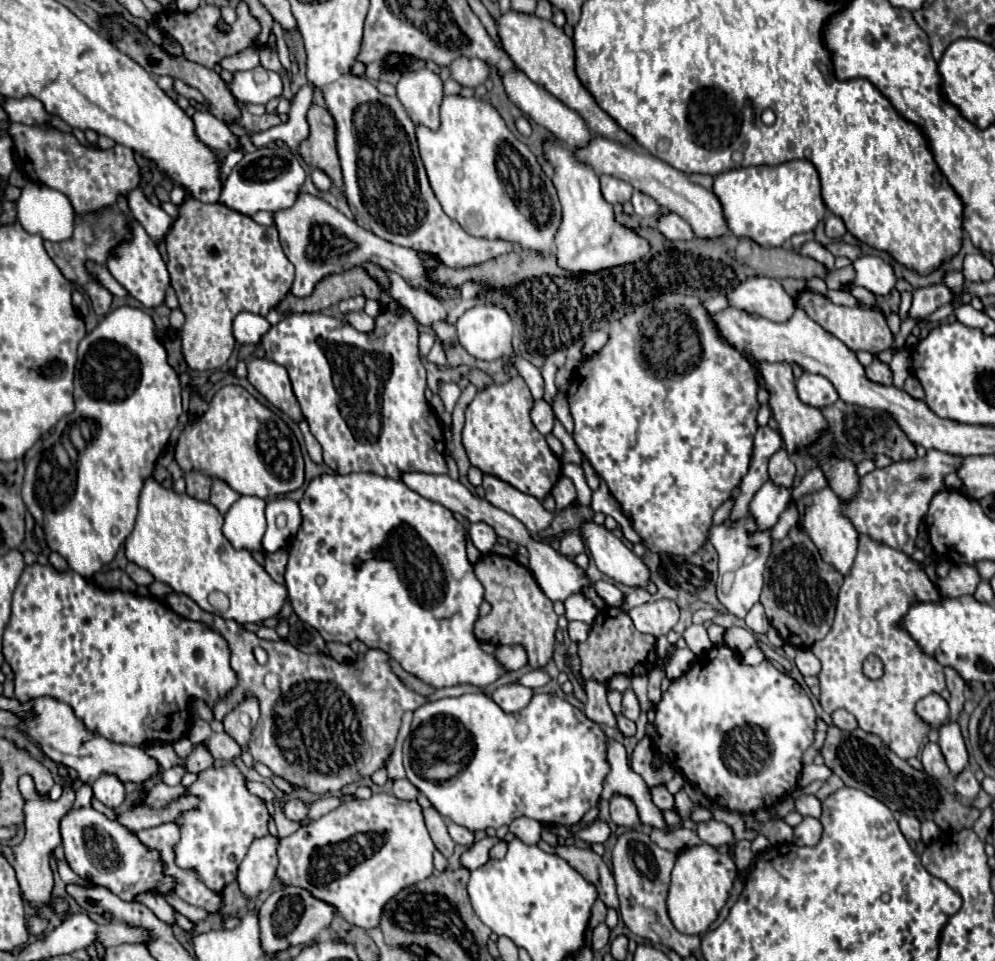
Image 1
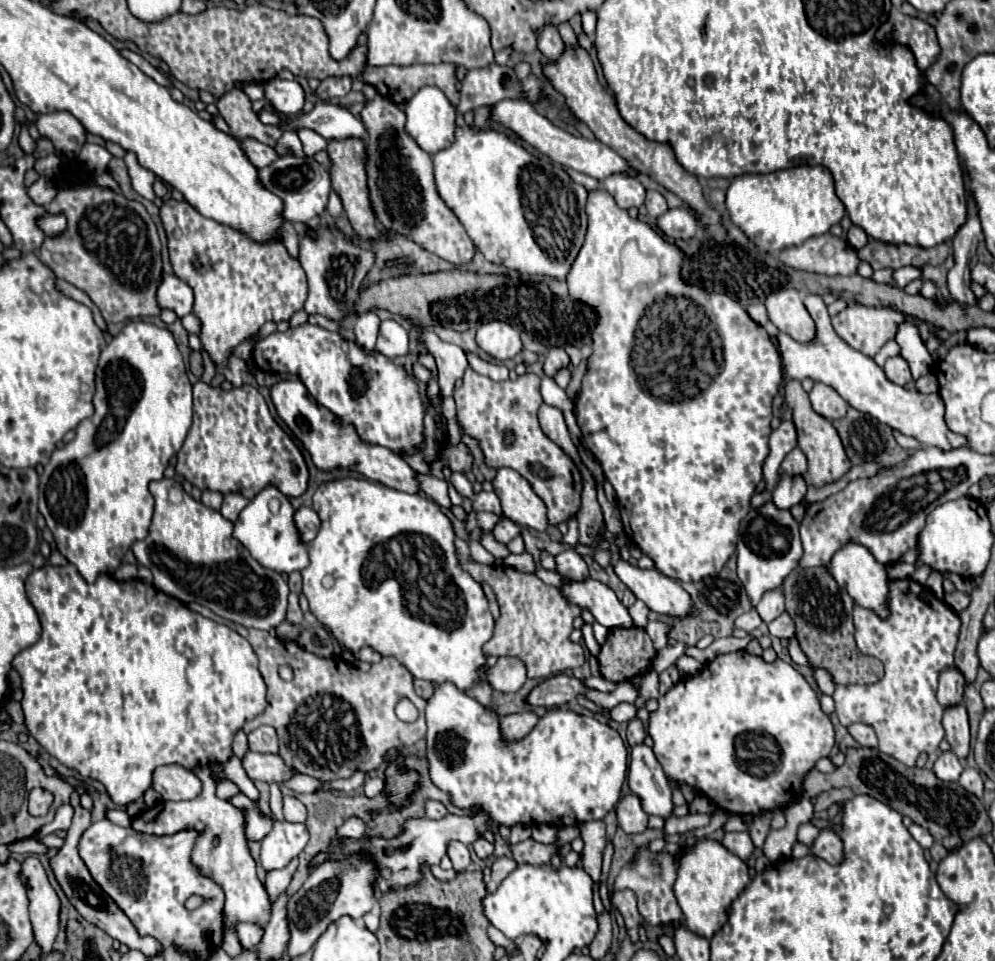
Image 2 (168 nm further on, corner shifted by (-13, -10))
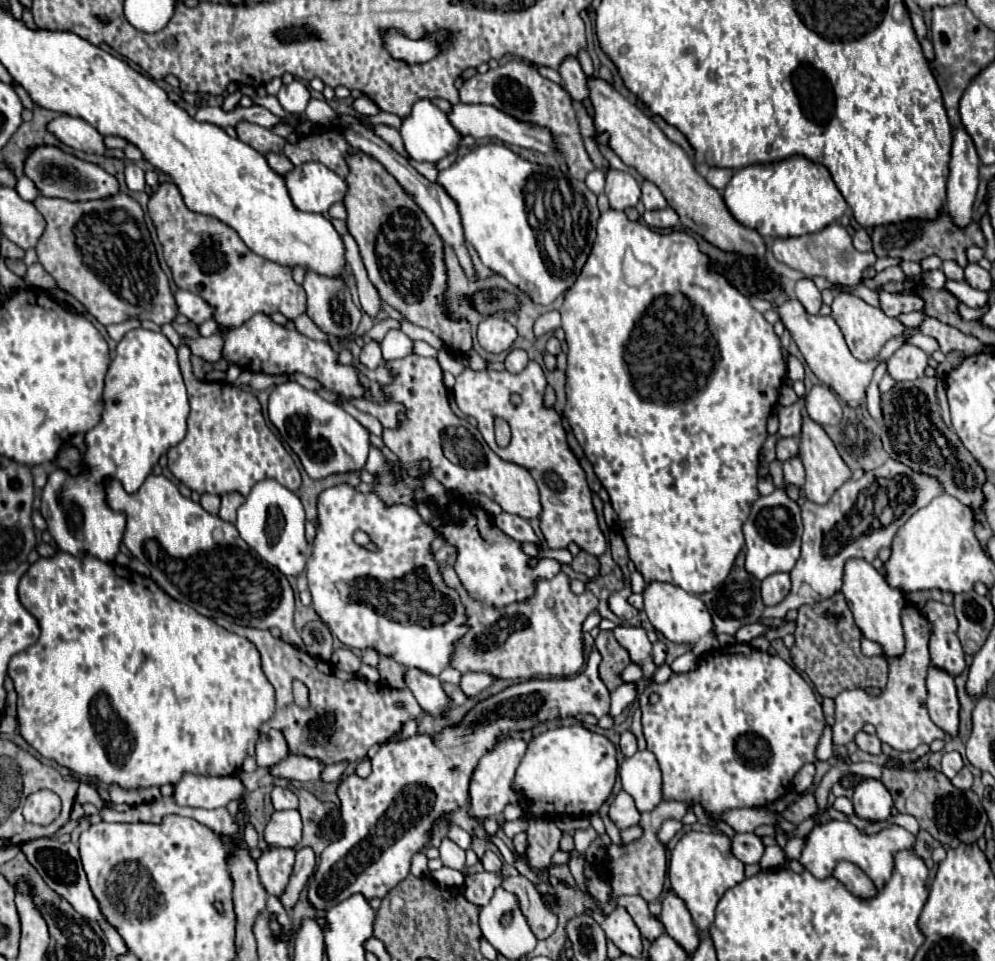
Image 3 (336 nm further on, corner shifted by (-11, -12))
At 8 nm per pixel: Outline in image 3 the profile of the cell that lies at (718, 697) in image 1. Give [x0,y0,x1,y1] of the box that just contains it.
[640,644,826,814]

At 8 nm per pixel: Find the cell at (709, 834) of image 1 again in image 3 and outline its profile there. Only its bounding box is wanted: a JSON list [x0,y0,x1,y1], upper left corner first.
[732,834,764,864]

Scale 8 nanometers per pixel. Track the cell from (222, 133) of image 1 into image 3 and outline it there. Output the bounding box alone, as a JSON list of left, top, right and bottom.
[266,152,294,176]

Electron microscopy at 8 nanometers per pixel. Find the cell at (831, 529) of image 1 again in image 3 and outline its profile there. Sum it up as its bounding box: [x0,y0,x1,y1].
[842,558,906,658]

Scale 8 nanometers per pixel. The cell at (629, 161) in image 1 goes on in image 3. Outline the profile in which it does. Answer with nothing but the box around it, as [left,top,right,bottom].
[448,104,558,154]

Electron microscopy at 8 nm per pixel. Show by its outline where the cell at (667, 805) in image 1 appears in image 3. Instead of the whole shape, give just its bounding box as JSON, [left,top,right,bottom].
[620,750,660,812]

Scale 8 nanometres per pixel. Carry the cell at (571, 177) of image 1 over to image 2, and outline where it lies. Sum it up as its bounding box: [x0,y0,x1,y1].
[566,186,782,582]

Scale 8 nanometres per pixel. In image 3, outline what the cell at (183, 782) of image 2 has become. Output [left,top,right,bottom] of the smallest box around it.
[174,774,246,808]

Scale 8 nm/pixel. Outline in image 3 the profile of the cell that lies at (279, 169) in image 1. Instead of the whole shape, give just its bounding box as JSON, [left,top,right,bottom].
[284,162,348,214]

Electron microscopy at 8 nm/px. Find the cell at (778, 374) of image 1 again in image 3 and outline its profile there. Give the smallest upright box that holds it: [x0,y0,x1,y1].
[800,414,852,504]

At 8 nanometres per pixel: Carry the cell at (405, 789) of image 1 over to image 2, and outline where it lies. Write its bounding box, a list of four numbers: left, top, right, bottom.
[424,800,448,818]

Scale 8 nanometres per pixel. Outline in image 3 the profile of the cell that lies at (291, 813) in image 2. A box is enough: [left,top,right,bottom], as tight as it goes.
[272,786,298,810]

